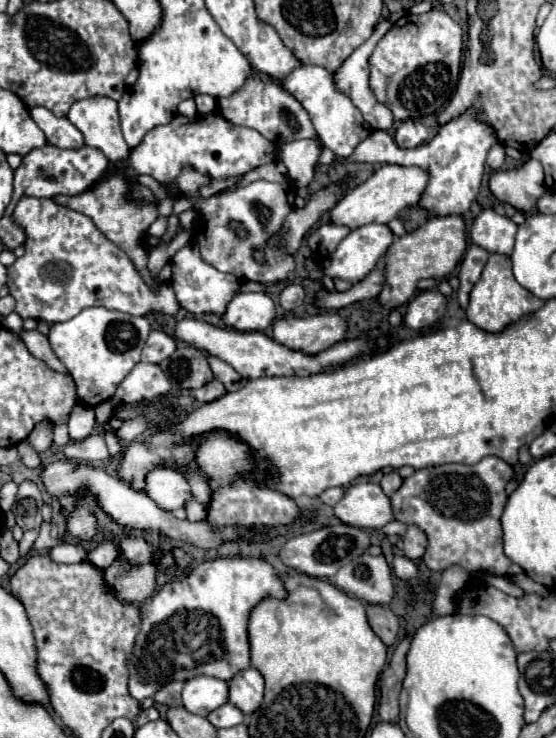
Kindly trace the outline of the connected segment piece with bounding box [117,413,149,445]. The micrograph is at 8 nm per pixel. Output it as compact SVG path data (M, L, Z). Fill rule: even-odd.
M139 413L137 417L123 423L123 427L117 431L117 437L121 439L123 445L127 445L127 443L131 443L135 439L141 439L147 429L149 429L149 421L147 421L147 417L143 413Z

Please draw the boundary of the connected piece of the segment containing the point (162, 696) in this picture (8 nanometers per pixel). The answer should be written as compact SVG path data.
M169 683L167 687L161 687L155 693L155 703L161 703L165 707L181 707L181 691L183 691L183 683Z

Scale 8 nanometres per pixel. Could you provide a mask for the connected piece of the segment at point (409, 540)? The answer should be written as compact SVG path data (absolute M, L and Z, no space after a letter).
M407 525L407 533L403 535L403 555L409 559L421 559L425 553L425 545L427 539L423 535L423 531L419 531L419 527L411 527Z

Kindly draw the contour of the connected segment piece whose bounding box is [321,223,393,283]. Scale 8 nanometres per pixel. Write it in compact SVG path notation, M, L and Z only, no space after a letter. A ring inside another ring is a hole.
M369 223L359 229L353 229L339 247L329 253L321 269L329 277L341 277L351 283L357 283L367 275L377 261L385 255L387 247L393 243L393 233L387 225Z

